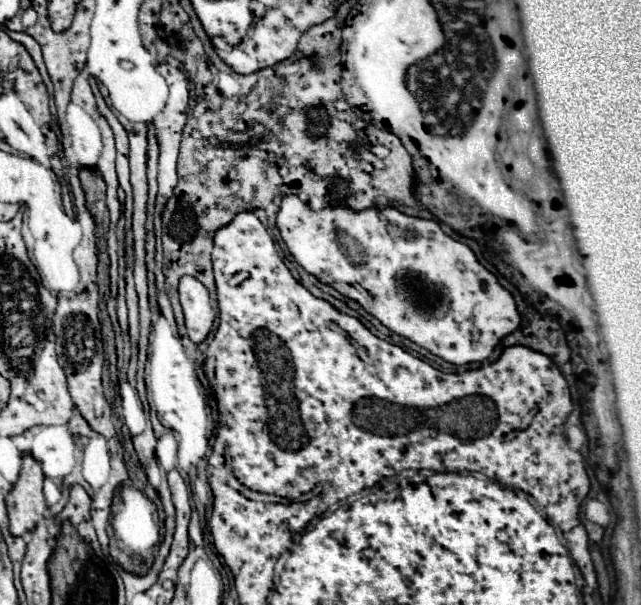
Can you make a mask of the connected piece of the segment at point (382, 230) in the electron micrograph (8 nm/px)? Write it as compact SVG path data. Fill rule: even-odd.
M284 196L276 224L290 254L306 272L358 302L388 330L416 342L450 364L458 366L486 360L494 346L520 326L522 318L510 292L498 284L496 276L476 260L466 244L446 236L434 220L406 216L396 208L368 208L362 212L324 208L312 212L298 196ZM398 270L422 272L432 282L448 288L452 298L450 316L424 320L410 302L396 298L394 276ZM474 320L478 320L478 328Z

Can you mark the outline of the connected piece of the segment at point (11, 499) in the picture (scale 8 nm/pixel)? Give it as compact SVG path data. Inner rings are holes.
M26 454L22 460L20 478L6 496L6 508L10 518L10 534L22 536L30 532L46 514L43 494L44 473L40 464Z

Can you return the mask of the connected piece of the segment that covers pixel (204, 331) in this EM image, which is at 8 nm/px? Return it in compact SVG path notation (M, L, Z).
M182 276L178 284L178 294L186 318L188 336L192 342L200 344L208 336L214 322L214 308L210 304L208 290L194 276Z

